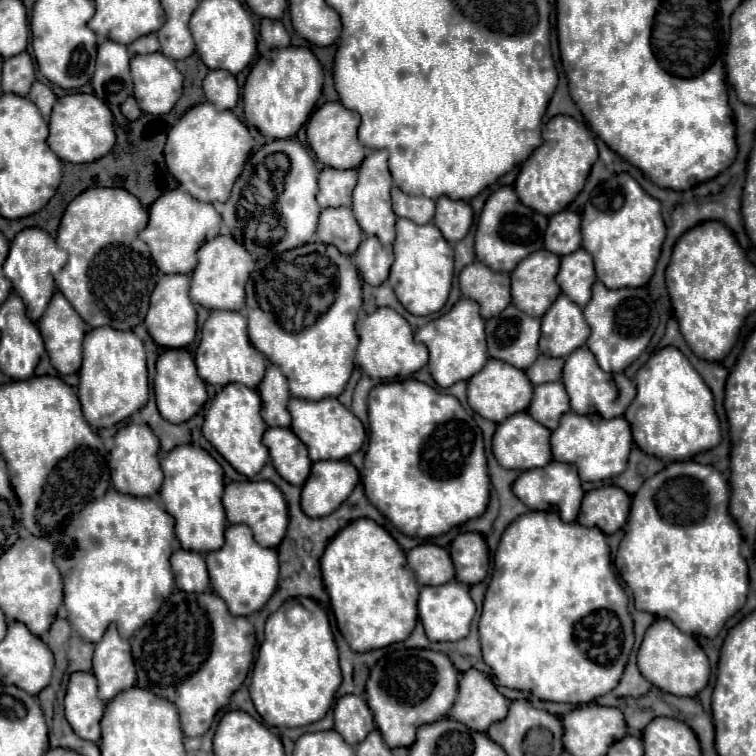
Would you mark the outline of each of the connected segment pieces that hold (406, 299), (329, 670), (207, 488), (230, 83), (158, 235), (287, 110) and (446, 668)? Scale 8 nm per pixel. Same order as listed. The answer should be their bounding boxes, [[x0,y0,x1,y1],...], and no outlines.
[[388,218,454,316],[250,598,342,726],[160,446,226,552],[204,70,238,110],[140,188,220,274],[244,48,322,140],[366,650,458,748]]

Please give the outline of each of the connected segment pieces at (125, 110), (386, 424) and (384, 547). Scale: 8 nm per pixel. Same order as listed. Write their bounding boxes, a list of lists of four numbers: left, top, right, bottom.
[[120,96,142,120],[362,380,490,536],[320,518,420,652]]

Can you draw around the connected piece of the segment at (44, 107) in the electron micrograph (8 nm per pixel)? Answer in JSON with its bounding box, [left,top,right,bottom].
[28,82,56,120]

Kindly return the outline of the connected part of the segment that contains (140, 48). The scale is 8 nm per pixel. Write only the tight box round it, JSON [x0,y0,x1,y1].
[128,34,160,54]

